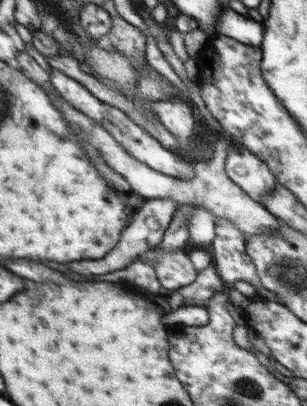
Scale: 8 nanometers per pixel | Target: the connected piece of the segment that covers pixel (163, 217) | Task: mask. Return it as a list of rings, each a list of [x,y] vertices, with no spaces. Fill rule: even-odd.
[[[173,198],[138,201],[135,214],[131,217],[129,225],[123,228],[117,247],[114,247],[113,251],[109,251],[103,259],[99,259],[97,263],[95,261],[71,263],[71,269],[81,273],[81,275],[89,275],[89,273],[103,275],[103,273],[111,273],[111,271],[119,271],[119,269],[124,270],[127,265],[134,262],[136,257],[139,257],[144,251],[154,249],[162,242],[165,230],[174,218],[178,204],[178,201]]]

